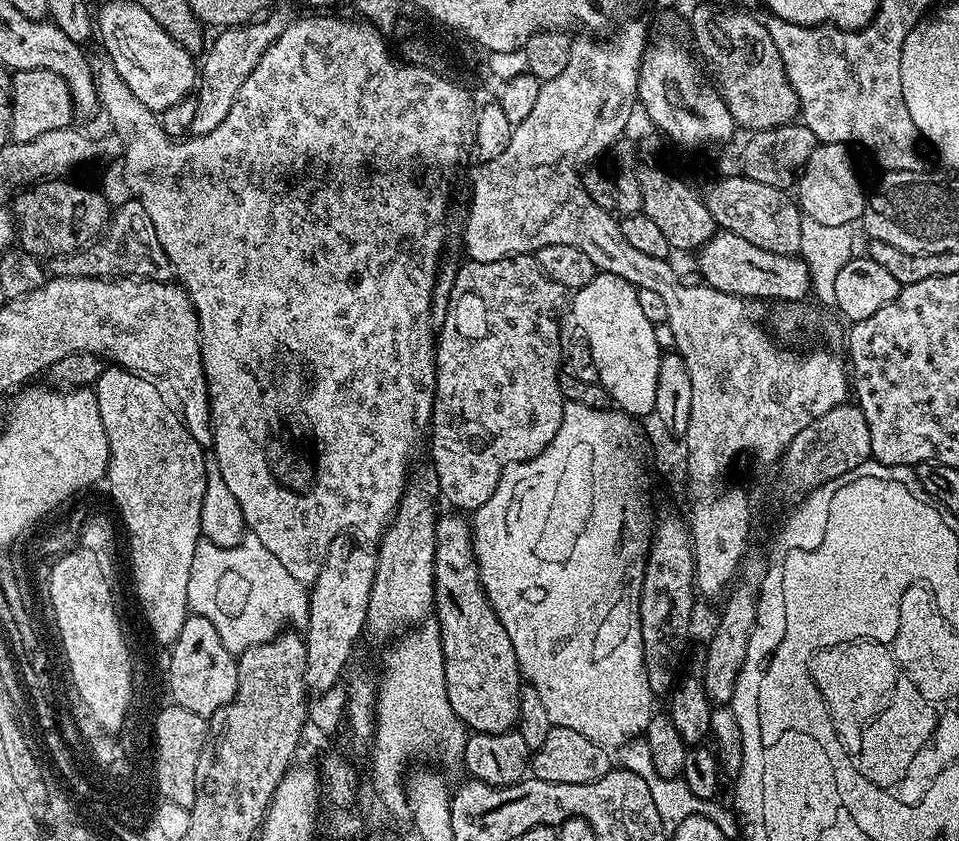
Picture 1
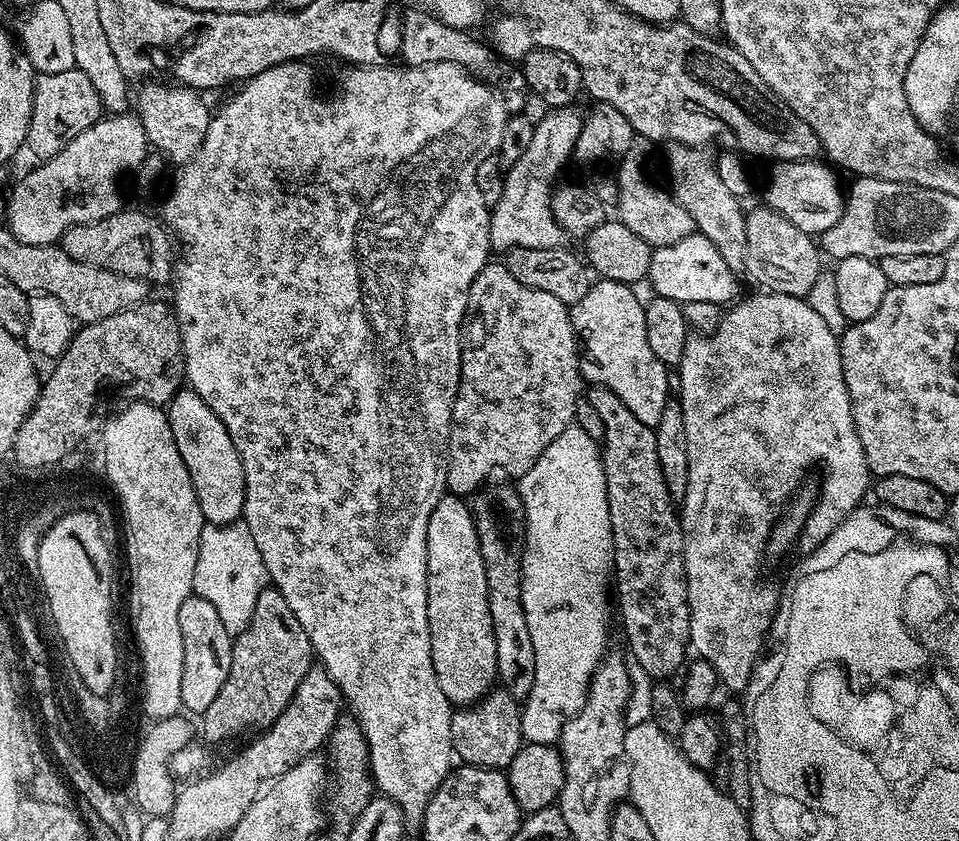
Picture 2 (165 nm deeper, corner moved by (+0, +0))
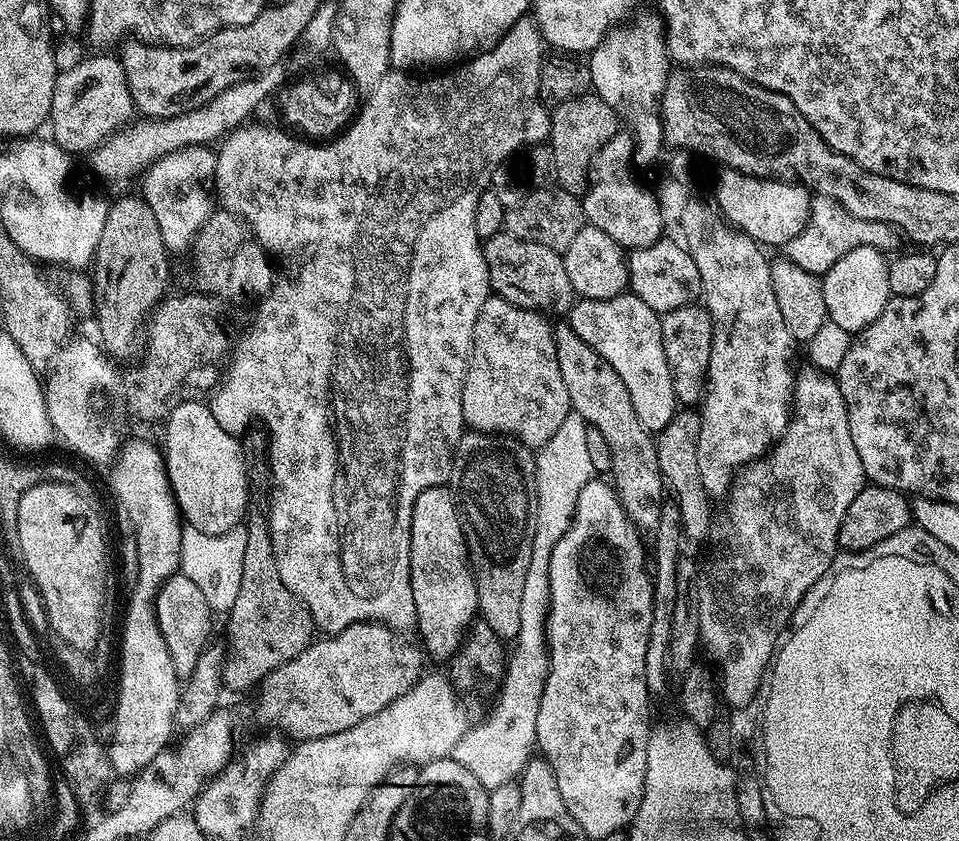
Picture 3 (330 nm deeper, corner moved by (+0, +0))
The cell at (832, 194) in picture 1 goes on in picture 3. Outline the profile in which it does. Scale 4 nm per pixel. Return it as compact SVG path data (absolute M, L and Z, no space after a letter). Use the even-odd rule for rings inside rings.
M724 170L721 173L716 180L715 211L757 244L781 247L788 244L790 238L802 230L802 226L806 226L812 196L804 185L787 184L781 180L760 180L735 170Z

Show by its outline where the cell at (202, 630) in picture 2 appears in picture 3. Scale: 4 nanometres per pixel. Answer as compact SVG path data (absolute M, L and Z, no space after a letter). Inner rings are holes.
M177 574L161 586L156 595L156 621L162 638L166 638L166 650L170 650L170 662L174 662L177 676L186 678L198 666L198 658L209 647L214 613L202 590L183 574Z

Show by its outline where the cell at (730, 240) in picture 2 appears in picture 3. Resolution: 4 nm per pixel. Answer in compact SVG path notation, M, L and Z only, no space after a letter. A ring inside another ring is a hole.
M688 204L680 212L680 224L684 227L682 243L688 253L694 258L694 266L698 266L698 274L702 278L703 307L708 309L712 319L712 341L710 342L710 366L708 367L708 383L699 405L698 413L700 418L700 433L698 434L698 474L702 478L702 486L708 492L709 497L727 497L733 491L734 481L738 473L747 468L749 464L759 460L761 456L768 455L772 451L777 440L784 437L788 428L788 421L792 419L792 396L796 392L797 369L792 368L792 347L794 341L790 330L786 330L786 322L782 322L782 310L778 310L778 298L774 298L774 282L772 281L772 266L769 257L764 257L765 249L749 238L746 233L739 232L731 224L725 222L711 207L704 204Z

